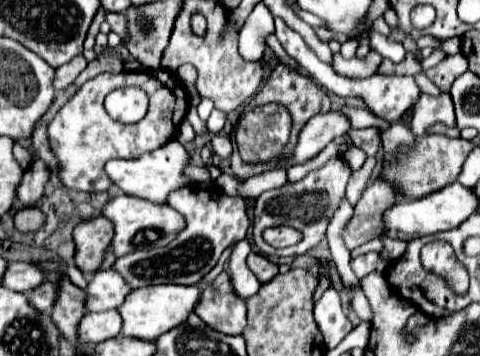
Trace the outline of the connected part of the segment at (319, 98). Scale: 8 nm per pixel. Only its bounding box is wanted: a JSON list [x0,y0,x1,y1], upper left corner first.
[256,64,330,150]

